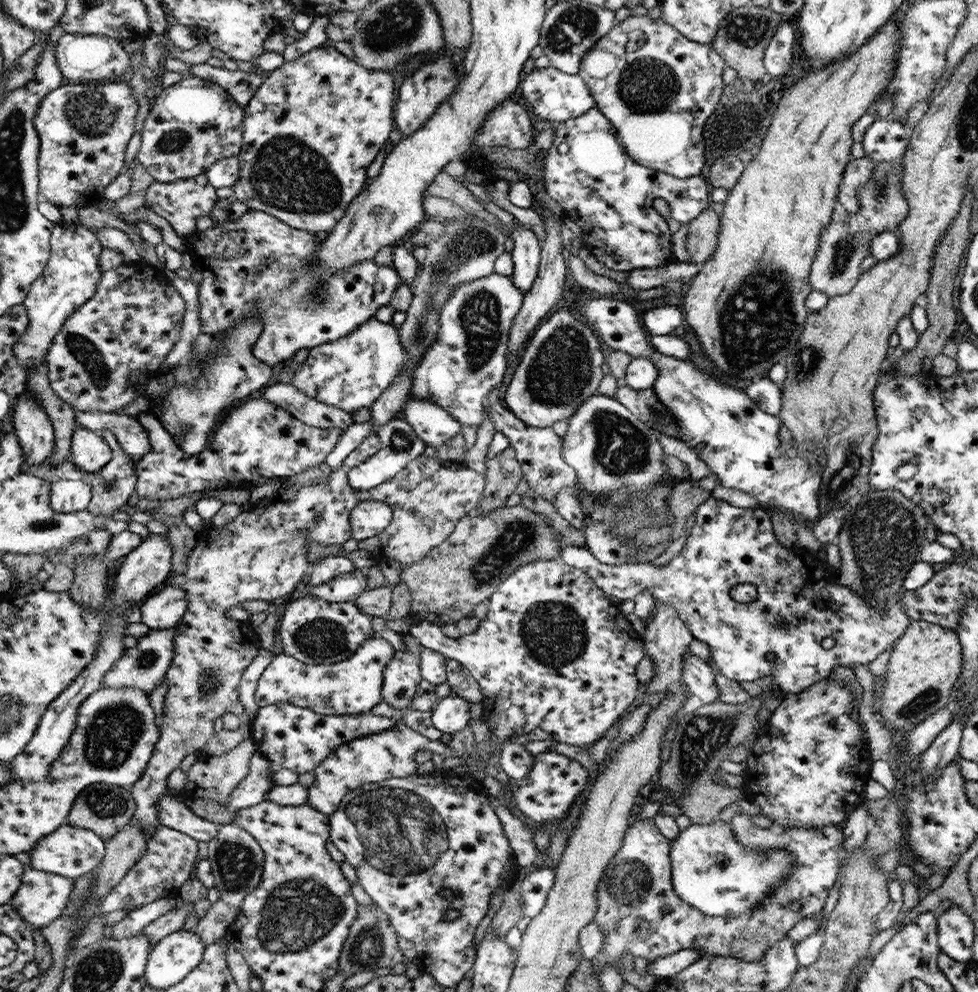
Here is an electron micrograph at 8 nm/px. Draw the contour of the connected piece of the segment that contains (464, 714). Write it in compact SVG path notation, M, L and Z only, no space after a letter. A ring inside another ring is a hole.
M460 696L439 699L432 710L431 721L442 734L456 734L470 726L470 702Z

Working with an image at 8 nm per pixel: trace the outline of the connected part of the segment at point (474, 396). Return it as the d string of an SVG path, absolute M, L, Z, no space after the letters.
M496 272L455 286L449 299L439 312L439 337L424 352L415 369L409 398L425 398L444 407L464 426L477 426L485 419L485 399L492 389L501 384L509 360L510 332L513 321L521 312L525 295L513 278Z

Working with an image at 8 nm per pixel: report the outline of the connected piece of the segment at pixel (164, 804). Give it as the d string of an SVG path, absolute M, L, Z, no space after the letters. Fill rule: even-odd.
M164 794L157 800L160 825L183 832L194 840L209 842L218 834L218 825L192 813L181 797Z

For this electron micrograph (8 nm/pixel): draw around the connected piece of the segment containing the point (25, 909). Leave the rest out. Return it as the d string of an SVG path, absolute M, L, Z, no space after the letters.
M26 868L11 905L33 929L43 929L63 914L74 885L72 878Z

